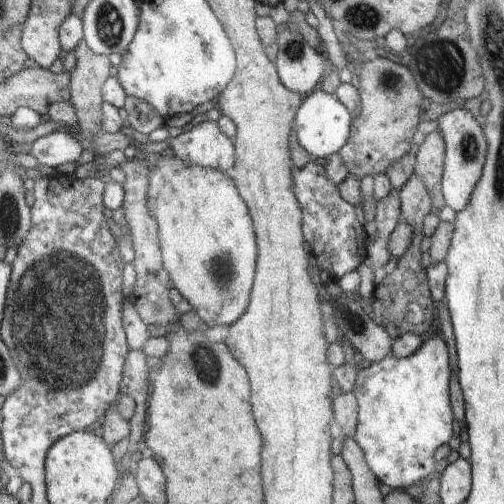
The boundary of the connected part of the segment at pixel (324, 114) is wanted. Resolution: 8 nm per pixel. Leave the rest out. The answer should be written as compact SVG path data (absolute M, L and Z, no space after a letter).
M312 91L310 96L303 98L302 106L298 108L294 116L293 130L296 130L296 137L304 150L307 150L314 158L326 159L348 142L352 119L348 108L335 95Z

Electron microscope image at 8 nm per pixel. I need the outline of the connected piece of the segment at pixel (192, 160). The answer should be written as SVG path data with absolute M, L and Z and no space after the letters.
M204 120L195 122L170 141L169 152L188 164L198 164L202 168L222 170L227 173L235 162L233 140L228 138L218 122Z

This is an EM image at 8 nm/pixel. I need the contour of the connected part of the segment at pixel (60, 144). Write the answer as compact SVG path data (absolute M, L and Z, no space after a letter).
M62 130L38 138L29 146L29 153L39 164L57 167L59 164L78 162L84 150L70 130Z

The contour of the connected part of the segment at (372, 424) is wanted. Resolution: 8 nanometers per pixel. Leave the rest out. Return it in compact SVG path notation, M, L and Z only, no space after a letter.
M434 336L430 339L425 339L422 346L420 346L418 350L410 356L396 358L394 355L390 354L378 362L371 362L368 368L361 368L357 372L353 393L358 404L358 426L356 426L354 440L362 449L368 468L374 472L382 487L389 487L390 489L394 489L396 491L406 491L410 488L410 486L412 486L412 484L416 484L416 482L427 484L428 481L437 475L434 467L436 466L434 452L436 452L436 448L442 444L448 443L452 439L452 422L454 421L452 420L452 414L450 414L450 412L452 412L452 408L450 406L450 394L448 394L448 380L450 380L450 358L448 356L448 352L449 350L444 338Z

